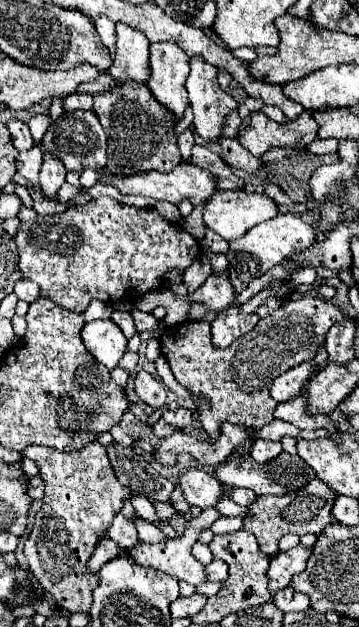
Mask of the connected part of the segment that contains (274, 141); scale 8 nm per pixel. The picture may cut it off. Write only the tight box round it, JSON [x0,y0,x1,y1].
[238,110,318,158]

